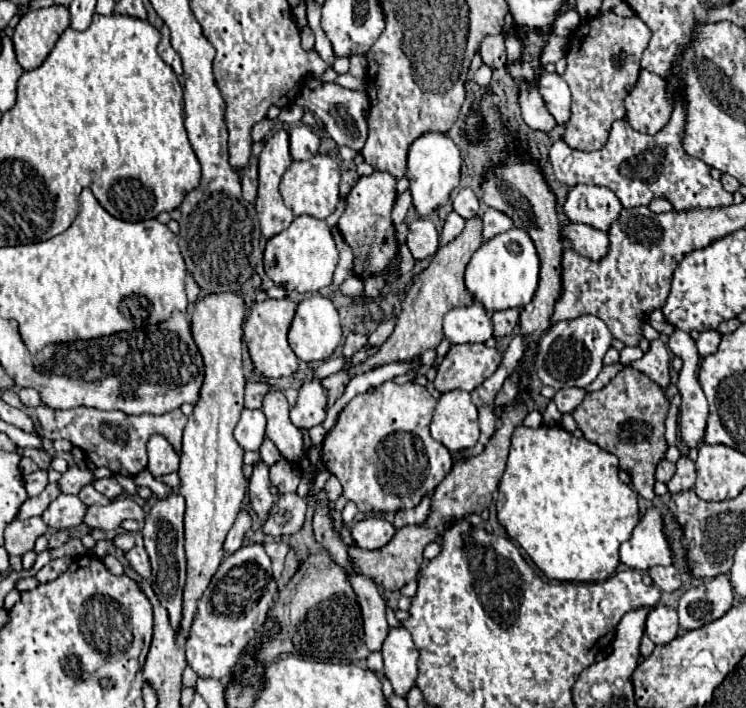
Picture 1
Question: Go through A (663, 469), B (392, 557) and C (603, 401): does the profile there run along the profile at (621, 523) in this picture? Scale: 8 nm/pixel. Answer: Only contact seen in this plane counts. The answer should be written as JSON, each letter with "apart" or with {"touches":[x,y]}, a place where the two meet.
{"A":"apart","B":{"touches":[507,454]},"C":{"touches":[604,449]}}

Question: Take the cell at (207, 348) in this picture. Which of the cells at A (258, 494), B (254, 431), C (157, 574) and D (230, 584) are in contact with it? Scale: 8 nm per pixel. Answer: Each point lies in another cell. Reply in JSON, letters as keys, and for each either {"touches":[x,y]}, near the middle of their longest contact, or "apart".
{"A":{"touches":[247,489]},"B":{"touches":[234,430]},"C":{"touches":[185,561]},"D":{"touches":[202,594]}}

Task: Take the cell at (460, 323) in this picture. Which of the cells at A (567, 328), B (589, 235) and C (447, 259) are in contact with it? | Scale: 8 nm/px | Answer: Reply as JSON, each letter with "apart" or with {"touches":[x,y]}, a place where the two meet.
{"A":"apart","B":"apart","C":{"touches":[448,312]}}

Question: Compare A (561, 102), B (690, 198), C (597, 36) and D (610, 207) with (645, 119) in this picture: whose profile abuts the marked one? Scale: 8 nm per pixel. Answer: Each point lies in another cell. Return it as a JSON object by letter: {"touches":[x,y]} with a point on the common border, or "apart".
{"A":"apart","B":{"touches":[658,130]},"C":{"touches":[628,93]},"D":"apart"}

